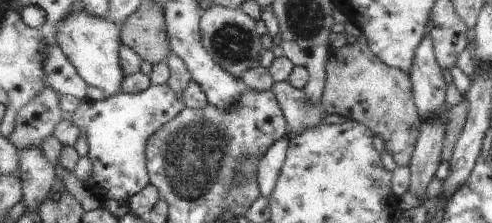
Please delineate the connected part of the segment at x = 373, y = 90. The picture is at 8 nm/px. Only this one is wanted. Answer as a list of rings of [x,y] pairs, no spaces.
[[[367,39],[332,48],[329,58],[324,97],[321,104],[329,115],[343,115],[370,126],[375,135],[385,138],[386,152],[397,165],[408,167],[413,159],[423,119],[416,105],[412,77],[407,71],[391,67],[369,47]]]

